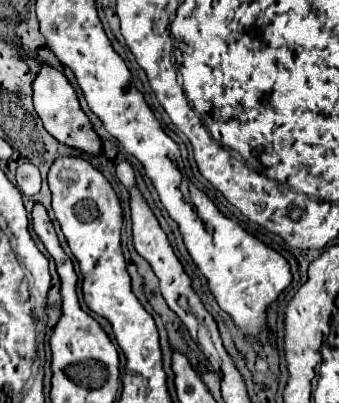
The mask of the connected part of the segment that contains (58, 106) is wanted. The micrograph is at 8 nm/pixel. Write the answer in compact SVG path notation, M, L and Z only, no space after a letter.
M43 65L39 75L35 77L33 81L33 105L35 105L35 111L37 115L41 117L45 129L63 145L69 145L77 151L83 151L87 155L101 155L103 153L103 141L101 137L95 133L89 117L81 111L79 107L79 99L77 99L77 93L75 89L69 85L67 77L53 69L53 67L47 67Z

